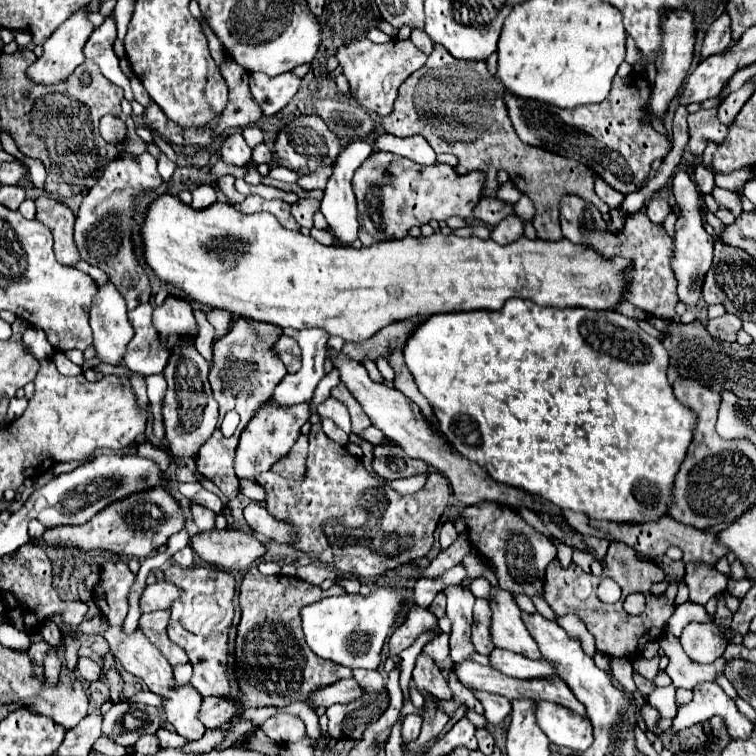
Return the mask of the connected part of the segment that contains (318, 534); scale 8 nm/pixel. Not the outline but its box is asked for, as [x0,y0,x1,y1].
[257,425,451,577]

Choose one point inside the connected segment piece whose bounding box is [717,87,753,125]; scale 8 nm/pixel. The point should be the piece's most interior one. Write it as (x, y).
(727, 110)

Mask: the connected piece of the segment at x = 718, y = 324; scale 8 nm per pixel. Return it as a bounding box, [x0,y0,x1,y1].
[707,313,741,343]

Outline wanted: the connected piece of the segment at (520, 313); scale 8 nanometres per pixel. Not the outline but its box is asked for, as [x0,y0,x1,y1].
[403,299,695,523]

